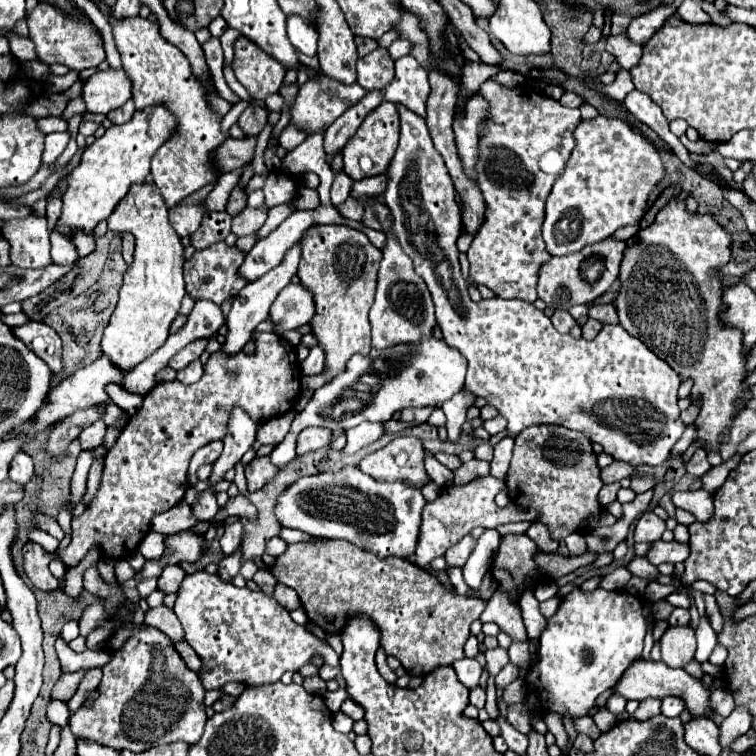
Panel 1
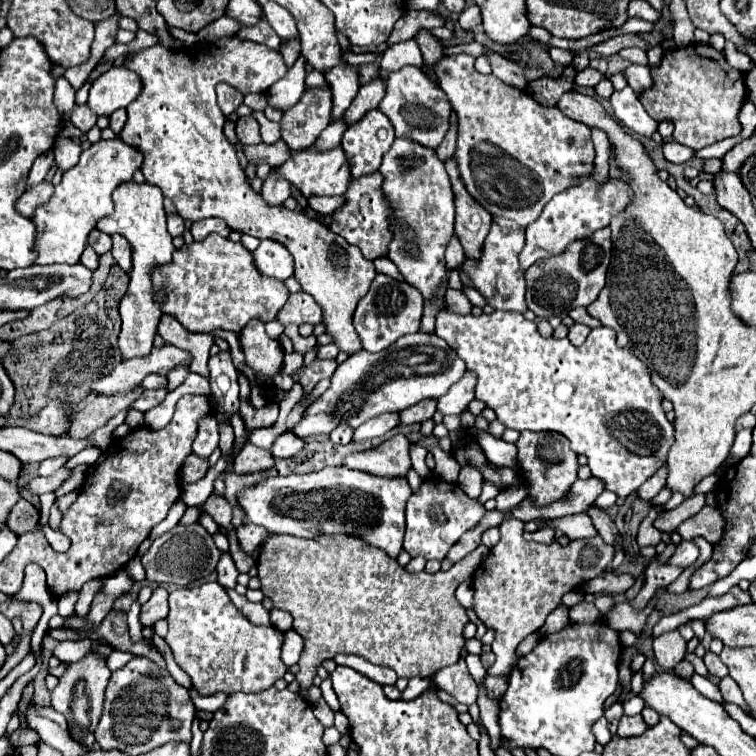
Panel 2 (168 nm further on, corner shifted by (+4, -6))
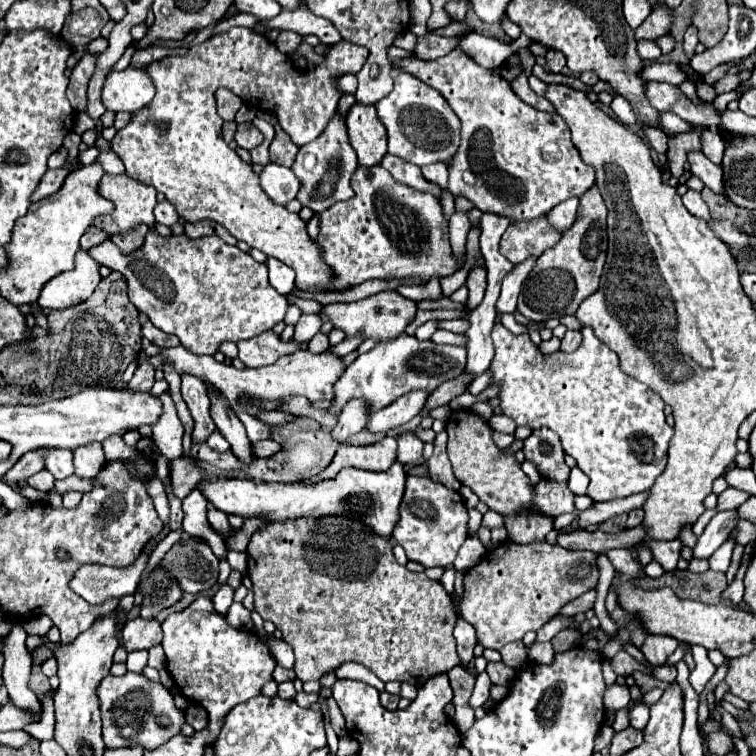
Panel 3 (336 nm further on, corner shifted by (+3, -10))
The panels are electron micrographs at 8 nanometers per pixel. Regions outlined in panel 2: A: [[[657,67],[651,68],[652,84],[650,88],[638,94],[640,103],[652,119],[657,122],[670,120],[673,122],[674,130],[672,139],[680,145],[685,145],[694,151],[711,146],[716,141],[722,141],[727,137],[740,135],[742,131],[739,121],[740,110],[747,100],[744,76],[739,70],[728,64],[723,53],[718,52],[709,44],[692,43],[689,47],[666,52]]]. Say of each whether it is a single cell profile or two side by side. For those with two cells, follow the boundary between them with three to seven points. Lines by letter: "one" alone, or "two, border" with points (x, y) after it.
A: one

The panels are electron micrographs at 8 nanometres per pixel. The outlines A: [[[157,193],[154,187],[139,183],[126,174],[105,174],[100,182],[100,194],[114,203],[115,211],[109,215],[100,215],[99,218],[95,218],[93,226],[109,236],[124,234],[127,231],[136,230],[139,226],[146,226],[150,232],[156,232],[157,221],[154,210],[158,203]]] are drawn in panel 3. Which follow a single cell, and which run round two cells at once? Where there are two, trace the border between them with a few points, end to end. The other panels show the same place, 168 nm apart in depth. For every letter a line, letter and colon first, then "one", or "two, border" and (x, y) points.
A: one

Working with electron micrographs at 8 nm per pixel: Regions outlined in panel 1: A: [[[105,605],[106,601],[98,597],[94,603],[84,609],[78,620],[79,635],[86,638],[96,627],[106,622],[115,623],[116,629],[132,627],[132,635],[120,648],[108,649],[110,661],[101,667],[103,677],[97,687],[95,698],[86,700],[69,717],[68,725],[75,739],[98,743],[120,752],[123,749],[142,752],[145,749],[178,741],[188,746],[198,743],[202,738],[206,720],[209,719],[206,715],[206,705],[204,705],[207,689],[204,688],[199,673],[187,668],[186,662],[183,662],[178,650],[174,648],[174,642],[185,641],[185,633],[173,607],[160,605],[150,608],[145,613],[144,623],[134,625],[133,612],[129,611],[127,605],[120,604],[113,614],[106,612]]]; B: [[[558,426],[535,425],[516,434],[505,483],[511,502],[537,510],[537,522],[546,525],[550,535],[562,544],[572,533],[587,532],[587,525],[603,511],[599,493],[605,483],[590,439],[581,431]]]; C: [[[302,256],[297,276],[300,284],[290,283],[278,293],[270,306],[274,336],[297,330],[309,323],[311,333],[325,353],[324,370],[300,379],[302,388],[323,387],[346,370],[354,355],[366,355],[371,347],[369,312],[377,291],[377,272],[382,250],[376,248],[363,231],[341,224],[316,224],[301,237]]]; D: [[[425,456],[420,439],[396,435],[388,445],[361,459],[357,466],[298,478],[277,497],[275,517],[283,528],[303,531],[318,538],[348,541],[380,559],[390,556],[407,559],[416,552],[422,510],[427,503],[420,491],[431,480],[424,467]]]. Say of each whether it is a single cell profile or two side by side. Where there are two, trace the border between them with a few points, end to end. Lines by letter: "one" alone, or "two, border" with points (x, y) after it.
A: two, border (144, 623), (159, 628), (173, 642)
B: one
C: two, border (300, 284), (309, 291), (314, 302), (314, 312), (309, 322)
D: two, border (356, 466), (376, 480), (385, 482), (400, 481), (419, 490)

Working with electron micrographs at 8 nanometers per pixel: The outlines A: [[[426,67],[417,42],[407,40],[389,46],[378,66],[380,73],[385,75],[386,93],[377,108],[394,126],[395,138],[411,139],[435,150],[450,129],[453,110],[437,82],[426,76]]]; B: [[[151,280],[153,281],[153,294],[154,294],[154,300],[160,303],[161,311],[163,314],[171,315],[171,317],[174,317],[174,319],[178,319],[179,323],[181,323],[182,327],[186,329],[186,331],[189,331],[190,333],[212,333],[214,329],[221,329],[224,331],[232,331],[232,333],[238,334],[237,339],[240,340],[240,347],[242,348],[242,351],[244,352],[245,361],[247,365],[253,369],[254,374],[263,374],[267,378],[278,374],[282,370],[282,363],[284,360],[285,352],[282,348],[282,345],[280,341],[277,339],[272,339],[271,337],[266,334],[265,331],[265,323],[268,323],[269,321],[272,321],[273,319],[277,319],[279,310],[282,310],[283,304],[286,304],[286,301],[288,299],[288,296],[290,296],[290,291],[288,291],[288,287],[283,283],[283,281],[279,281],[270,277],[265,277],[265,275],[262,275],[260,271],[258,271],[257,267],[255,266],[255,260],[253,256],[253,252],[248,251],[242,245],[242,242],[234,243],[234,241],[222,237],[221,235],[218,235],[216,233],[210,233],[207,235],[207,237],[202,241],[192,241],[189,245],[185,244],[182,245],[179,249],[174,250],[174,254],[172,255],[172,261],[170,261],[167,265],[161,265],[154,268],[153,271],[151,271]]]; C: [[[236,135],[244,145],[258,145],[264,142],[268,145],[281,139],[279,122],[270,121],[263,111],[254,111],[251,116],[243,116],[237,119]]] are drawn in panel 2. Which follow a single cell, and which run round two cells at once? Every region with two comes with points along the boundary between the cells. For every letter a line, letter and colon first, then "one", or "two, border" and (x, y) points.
A: two, border (424, 69), (405, 65), (389, 72), (385, 76)
B: two, border (264, 324), (257, 318), (253, 318), (239, 334)
C: two, border (251, 116), (258, 123), (259, 137), (262, 141)

